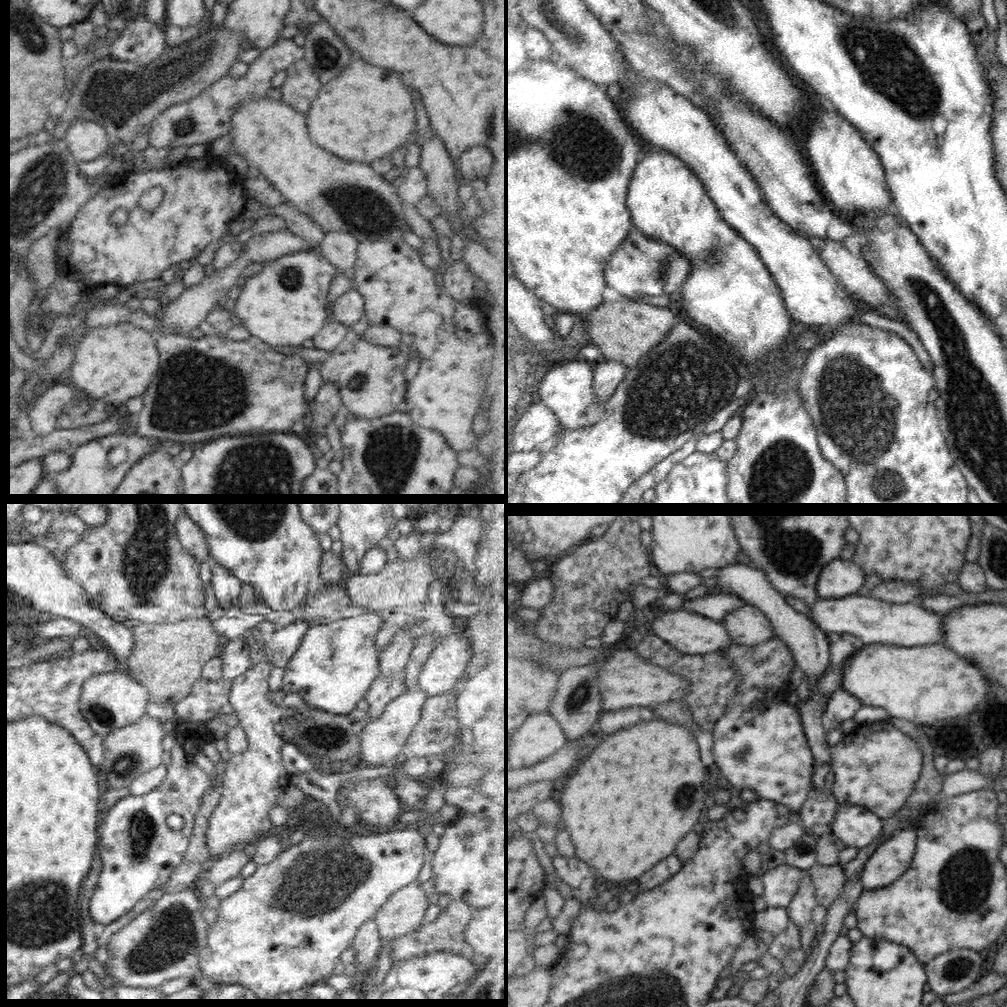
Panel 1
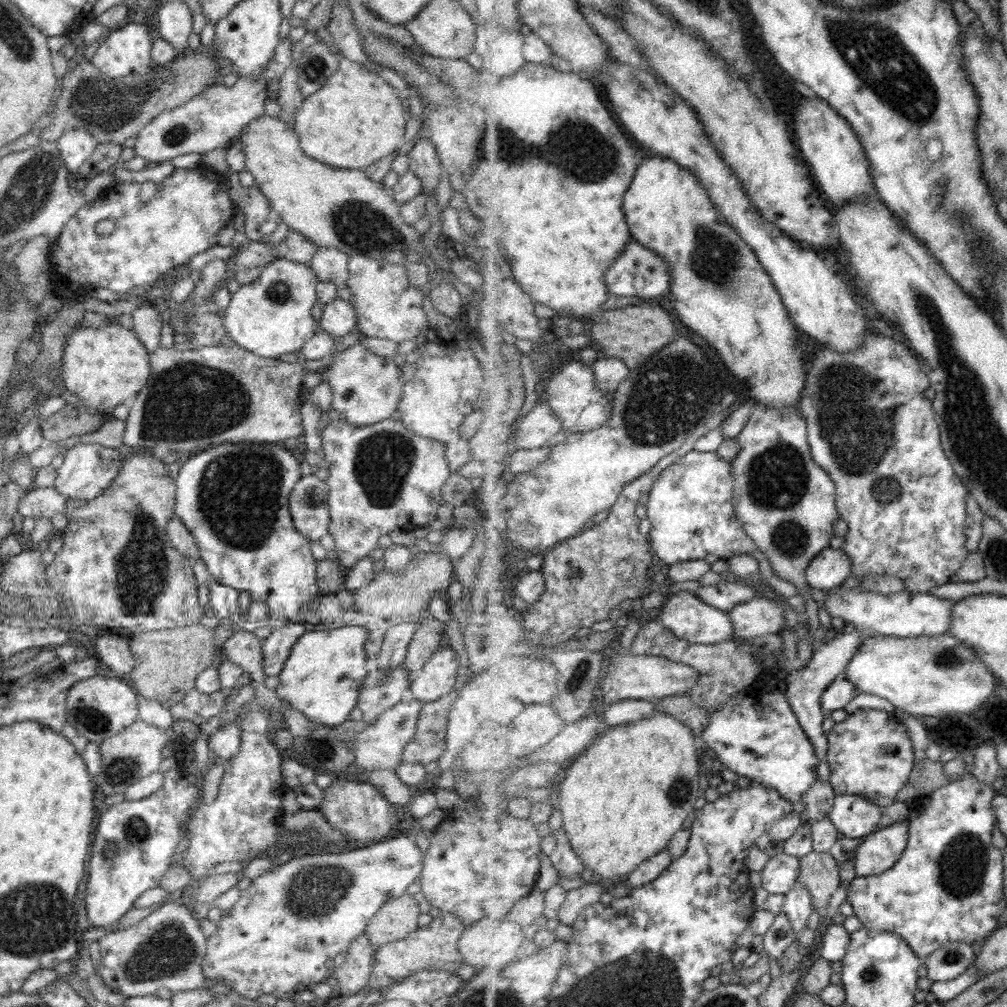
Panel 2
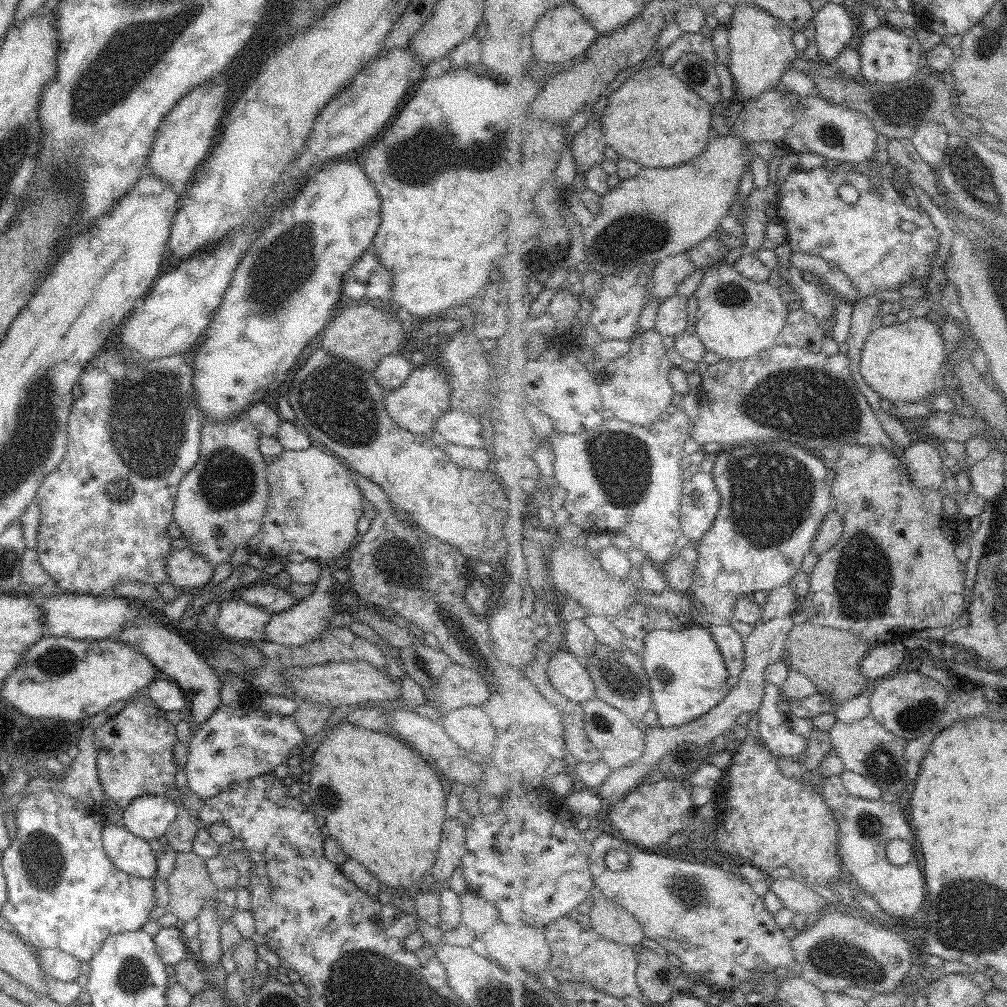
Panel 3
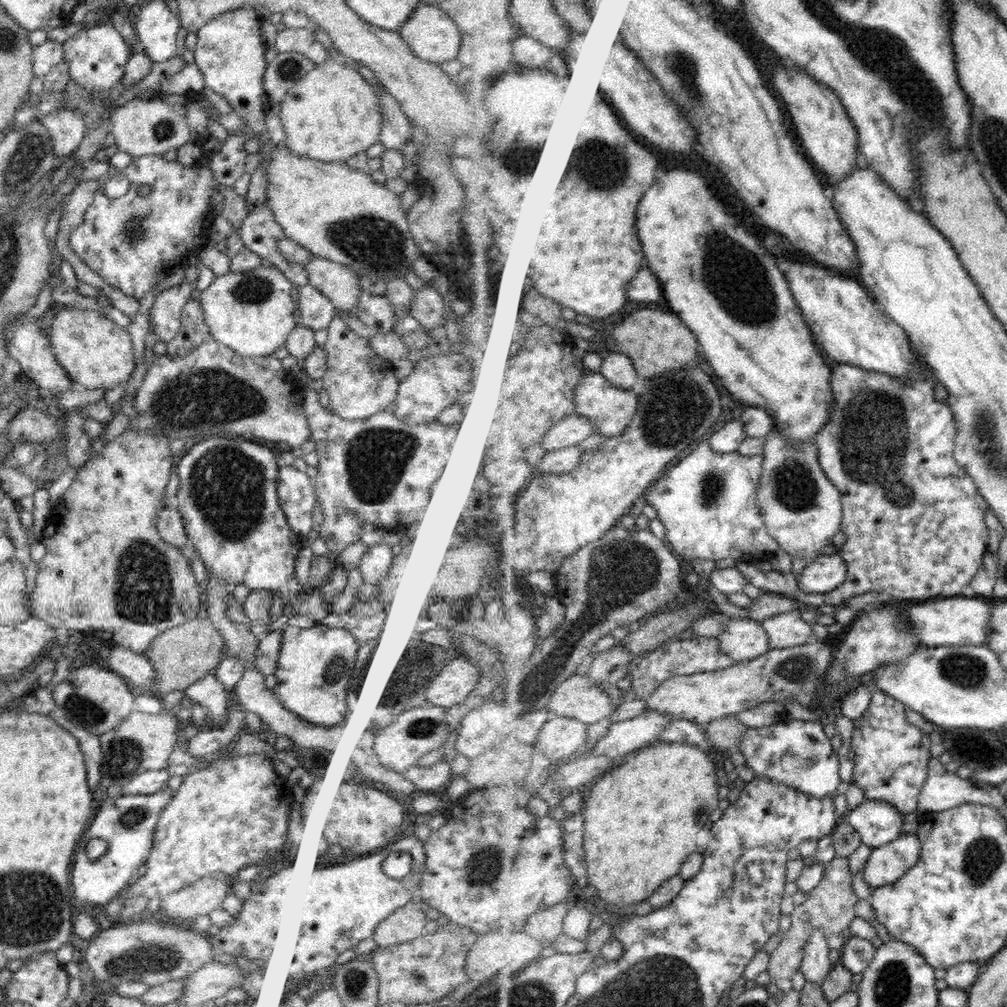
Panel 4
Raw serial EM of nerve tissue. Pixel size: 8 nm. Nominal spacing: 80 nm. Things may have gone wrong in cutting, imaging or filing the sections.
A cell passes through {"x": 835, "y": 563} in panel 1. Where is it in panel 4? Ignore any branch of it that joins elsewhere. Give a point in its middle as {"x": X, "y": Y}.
{"x": 827, "y": 572}

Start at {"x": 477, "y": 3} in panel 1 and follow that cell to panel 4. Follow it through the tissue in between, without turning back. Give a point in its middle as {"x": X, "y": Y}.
{"x": 431, "y": 37}

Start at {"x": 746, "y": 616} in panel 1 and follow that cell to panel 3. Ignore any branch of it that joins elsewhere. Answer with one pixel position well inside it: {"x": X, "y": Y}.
{"x": 238, "y": 622}

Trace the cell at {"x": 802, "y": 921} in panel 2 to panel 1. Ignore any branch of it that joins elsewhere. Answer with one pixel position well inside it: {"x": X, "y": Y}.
{"x": 800, "y": 910}

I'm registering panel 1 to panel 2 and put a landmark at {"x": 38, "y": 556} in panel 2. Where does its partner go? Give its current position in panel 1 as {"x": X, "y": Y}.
{"x": 44, "y": 548}

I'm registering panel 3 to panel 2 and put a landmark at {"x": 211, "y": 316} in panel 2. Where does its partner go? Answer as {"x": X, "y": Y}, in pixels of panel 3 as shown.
{"x": 795, "y": 316}

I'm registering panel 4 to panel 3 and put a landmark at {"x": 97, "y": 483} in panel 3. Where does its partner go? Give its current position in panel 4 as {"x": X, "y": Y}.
{"x": 921, "y": 487}

